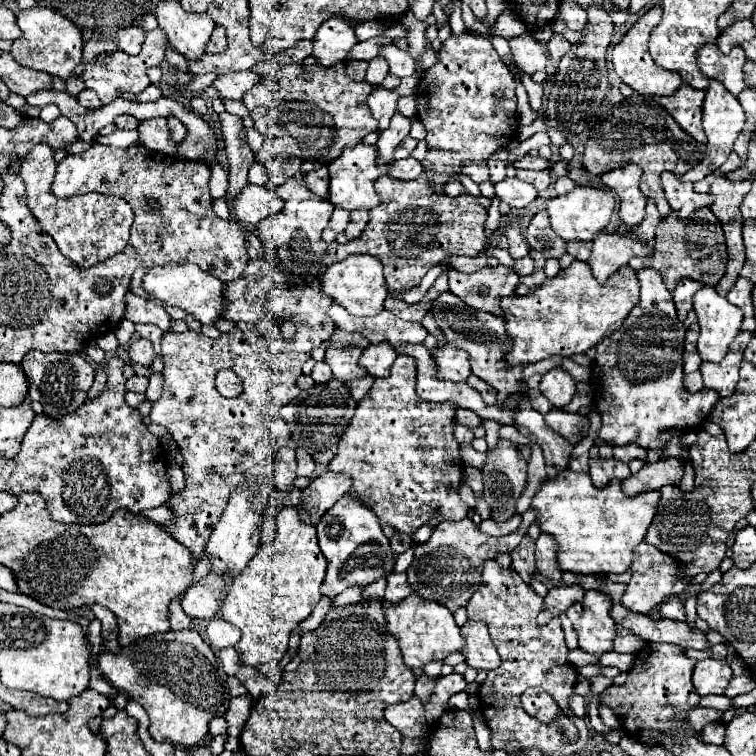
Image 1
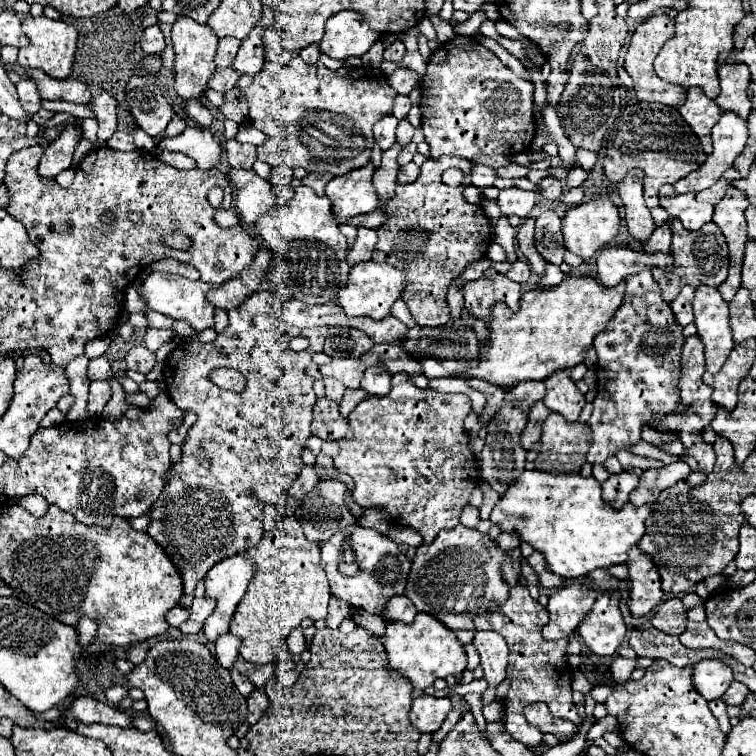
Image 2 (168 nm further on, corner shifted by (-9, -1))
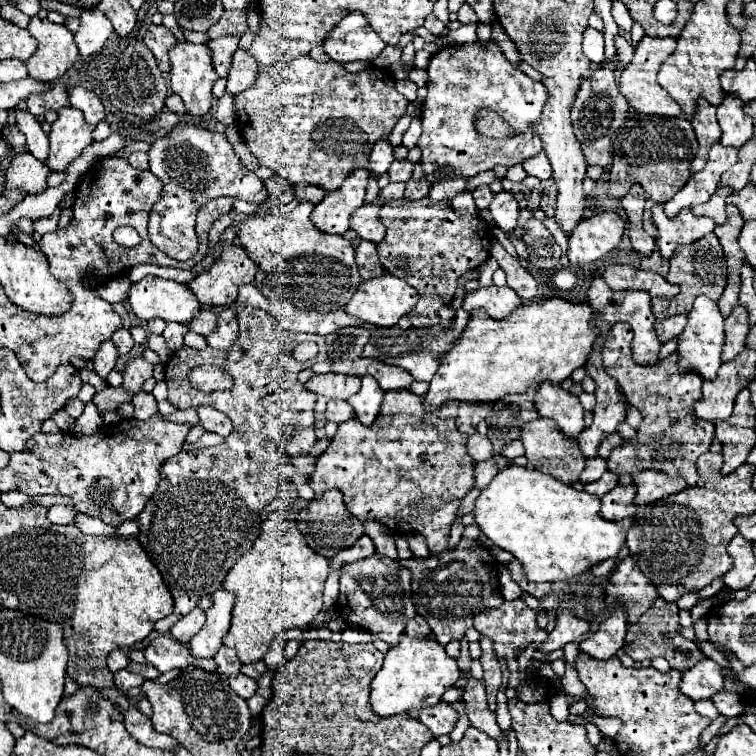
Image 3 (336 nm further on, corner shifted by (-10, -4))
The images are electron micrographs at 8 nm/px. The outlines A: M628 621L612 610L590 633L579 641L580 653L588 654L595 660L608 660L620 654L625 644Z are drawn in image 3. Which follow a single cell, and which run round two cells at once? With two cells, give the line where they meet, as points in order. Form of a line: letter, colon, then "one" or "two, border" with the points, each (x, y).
A: one

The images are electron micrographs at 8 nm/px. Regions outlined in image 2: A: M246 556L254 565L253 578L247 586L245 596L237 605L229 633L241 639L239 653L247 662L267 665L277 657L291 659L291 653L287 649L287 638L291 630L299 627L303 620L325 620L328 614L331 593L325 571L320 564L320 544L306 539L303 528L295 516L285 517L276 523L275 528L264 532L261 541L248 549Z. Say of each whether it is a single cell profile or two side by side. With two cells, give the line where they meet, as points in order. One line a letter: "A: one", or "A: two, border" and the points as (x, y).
A: one

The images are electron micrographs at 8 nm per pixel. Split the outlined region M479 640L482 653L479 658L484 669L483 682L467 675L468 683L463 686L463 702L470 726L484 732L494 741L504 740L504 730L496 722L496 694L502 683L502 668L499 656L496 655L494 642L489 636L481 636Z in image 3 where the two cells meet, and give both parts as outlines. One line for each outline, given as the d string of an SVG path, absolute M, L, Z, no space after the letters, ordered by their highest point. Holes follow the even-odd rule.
M481 636L479 640L482 653L479 658L482 669L484 669L483 684L487 694L488 706L491 711L496 710L496 694L502 683L502 668L499 656L496 655L494 642L489 636Z
M470 674L466 677L468 683L463 686L463 702L470 726L477 728L479 732L484 732L497 743L502 742L504 730L496 722L496 712L489 709L483 682L477 681Z

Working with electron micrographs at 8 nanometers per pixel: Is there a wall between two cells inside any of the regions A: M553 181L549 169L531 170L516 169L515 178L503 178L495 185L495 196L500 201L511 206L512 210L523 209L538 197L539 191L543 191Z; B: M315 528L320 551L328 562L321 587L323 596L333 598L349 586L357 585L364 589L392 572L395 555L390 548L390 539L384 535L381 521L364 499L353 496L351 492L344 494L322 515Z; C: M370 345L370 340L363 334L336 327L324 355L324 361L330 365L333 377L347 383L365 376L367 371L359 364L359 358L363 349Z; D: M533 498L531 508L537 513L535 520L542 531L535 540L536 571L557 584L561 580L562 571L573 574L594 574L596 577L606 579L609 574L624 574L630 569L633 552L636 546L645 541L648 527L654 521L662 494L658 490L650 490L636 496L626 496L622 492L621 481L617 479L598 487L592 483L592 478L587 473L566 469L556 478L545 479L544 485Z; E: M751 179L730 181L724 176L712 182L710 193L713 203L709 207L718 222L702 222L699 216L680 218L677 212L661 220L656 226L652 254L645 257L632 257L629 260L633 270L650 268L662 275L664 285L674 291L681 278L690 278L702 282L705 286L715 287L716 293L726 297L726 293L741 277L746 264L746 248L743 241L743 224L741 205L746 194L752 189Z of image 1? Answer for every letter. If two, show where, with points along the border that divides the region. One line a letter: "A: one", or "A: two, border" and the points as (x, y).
A: two, border (516, 177), (527, 181), (538, 191)
B: one
C: two, border (327, 344), (334, 346), (357, 345), (363, 348)
D: two, border (542, 533), (549, 533), (555, 539), (557, 563), (563, 570)
E: two, border (719, 220), (725, 237), (728, 259), (725, 272), (716, 286)

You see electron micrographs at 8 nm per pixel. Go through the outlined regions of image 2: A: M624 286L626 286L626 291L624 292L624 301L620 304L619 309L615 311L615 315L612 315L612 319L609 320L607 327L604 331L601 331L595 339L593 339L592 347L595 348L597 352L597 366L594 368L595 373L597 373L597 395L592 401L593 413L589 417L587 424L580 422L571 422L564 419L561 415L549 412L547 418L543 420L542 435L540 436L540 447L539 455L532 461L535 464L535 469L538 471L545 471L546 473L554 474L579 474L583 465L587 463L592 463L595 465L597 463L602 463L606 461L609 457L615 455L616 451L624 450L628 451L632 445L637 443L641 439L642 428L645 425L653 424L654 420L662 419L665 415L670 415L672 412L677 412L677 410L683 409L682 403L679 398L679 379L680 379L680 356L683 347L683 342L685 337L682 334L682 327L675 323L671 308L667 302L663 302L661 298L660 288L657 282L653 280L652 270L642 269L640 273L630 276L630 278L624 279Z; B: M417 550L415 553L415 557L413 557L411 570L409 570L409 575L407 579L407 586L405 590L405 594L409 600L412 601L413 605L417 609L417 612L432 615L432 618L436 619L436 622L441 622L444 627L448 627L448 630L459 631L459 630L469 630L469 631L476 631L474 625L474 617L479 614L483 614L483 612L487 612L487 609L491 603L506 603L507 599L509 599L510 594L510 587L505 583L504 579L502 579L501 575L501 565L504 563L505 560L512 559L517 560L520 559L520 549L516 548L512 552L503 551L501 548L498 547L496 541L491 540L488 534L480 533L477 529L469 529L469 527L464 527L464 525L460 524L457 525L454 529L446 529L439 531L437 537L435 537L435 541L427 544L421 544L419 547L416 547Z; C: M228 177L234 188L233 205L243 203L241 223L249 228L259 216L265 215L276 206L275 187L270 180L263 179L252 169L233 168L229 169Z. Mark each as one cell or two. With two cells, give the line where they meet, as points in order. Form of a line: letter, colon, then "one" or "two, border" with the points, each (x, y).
A: two, border (587, 424), (591, 431), (590, 443), (585, 455), (587, 461)
B: one
C: one

